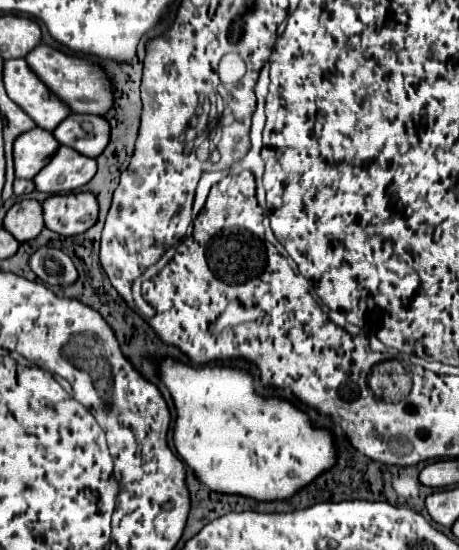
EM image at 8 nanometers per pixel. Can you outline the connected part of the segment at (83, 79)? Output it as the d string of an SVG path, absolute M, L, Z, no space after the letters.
M36 45L34 51L24 57L28 67L38 75L38 79L54 93L62 103L68 105L72 113L96 113L104 115L112 107L112 93L106 73L90 61L64 55L62 51L50 45Z

